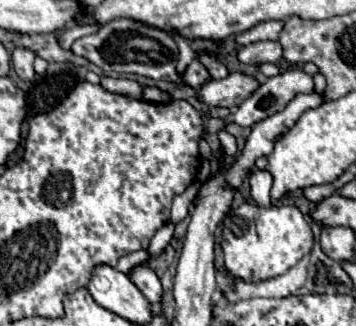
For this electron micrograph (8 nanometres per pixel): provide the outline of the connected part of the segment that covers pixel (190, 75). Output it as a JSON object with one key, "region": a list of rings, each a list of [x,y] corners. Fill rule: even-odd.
{"region":[[[194,58],[192,64],[188,66],[188,70],[184,72],[184,76],[182,76],[180,82],[182,82],[182,84],[188,84],[188,86],[192,86],[192,88],[198,88],[198,86],[202,86],[208,78],[210,78],[210,74],[208,74],[206,66],[204,66],[198,58]]]}

